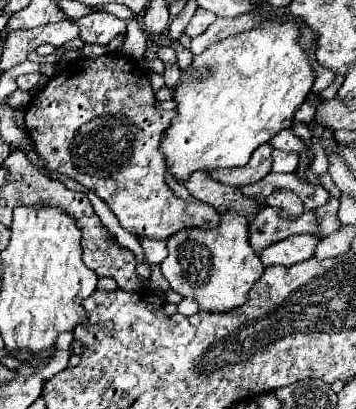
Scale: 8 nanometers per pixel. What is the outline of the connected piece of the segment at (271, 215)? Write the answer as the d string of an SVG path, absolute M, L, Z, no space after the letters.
M265 206L257 214L257 218L253 222L249 222L249 242L257 256L261 256L263 248L267 248L279 240L285 240L287 236L303 234L303 232L307 232L307 234L319 232L315 212L303 212L303 216L295 218L295 220L283 220L275 208Z

